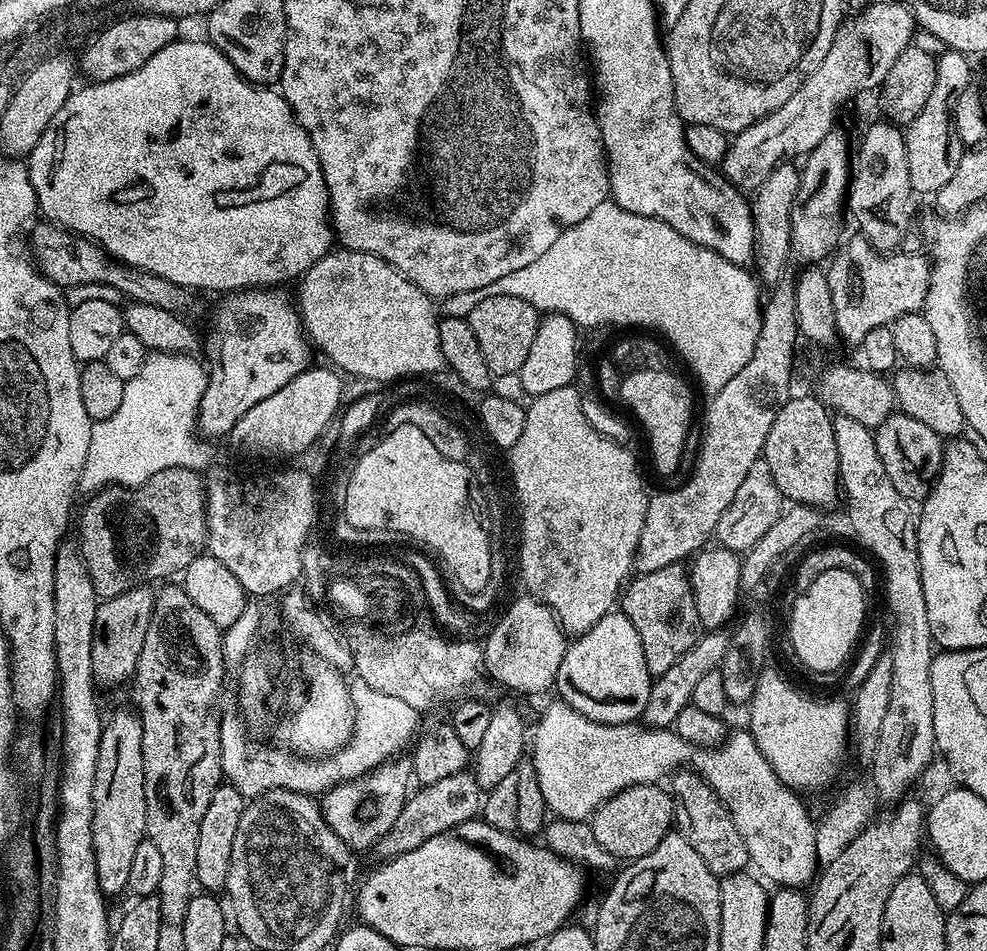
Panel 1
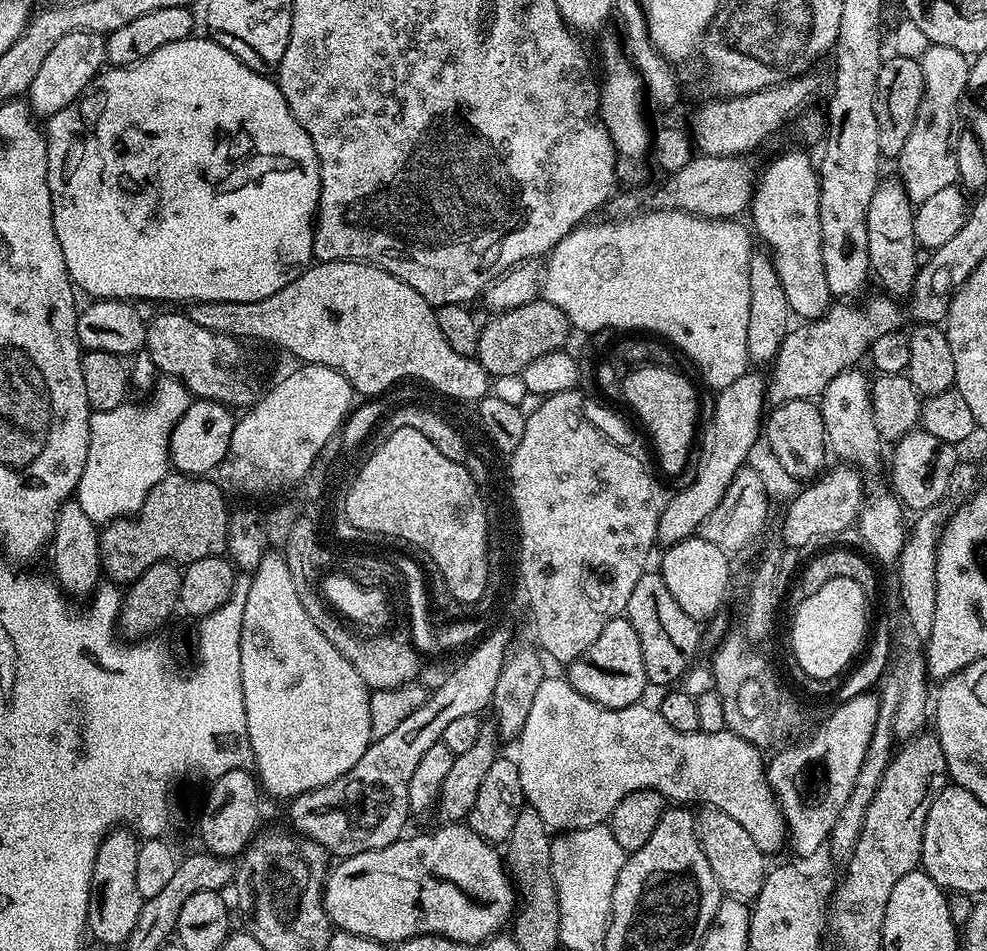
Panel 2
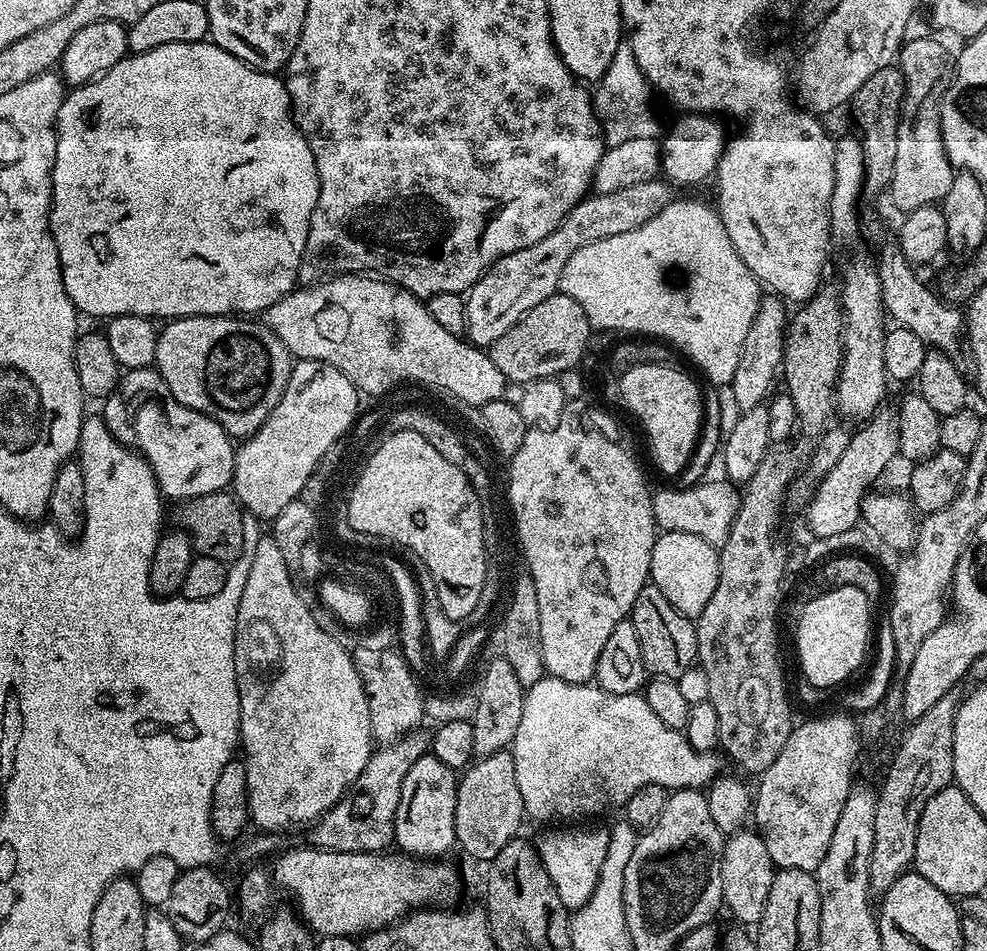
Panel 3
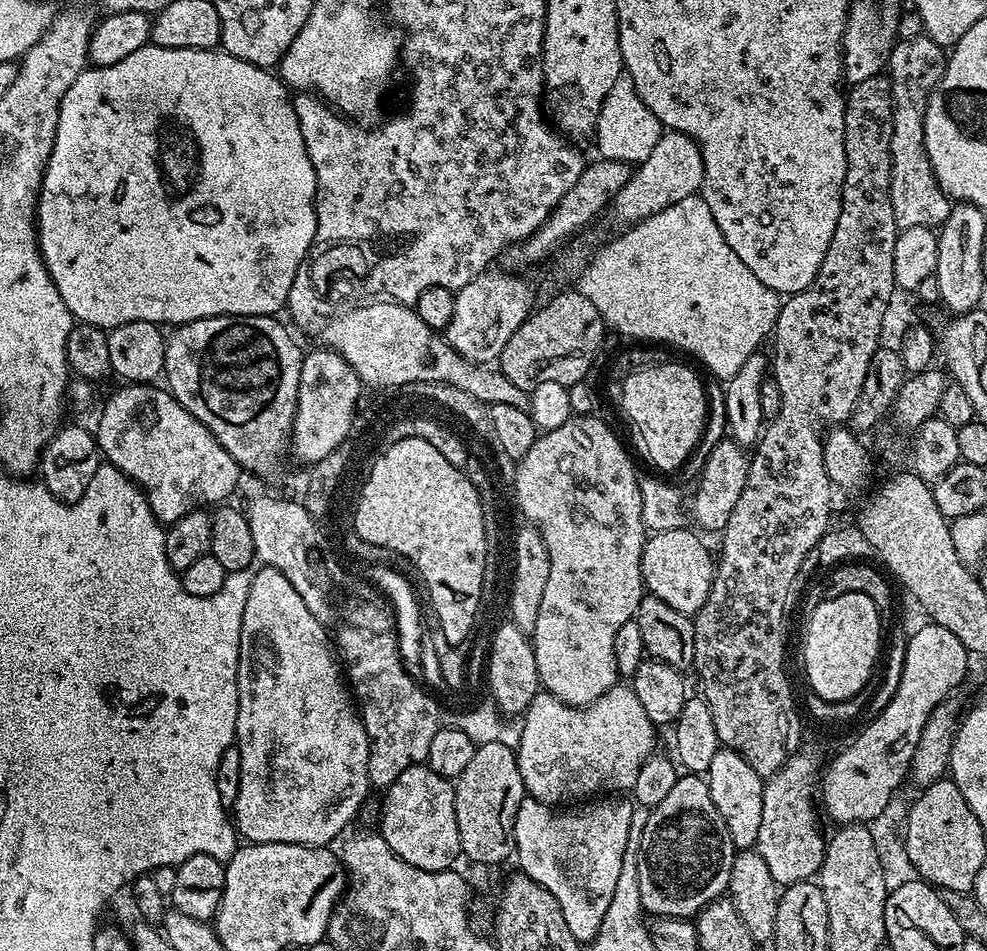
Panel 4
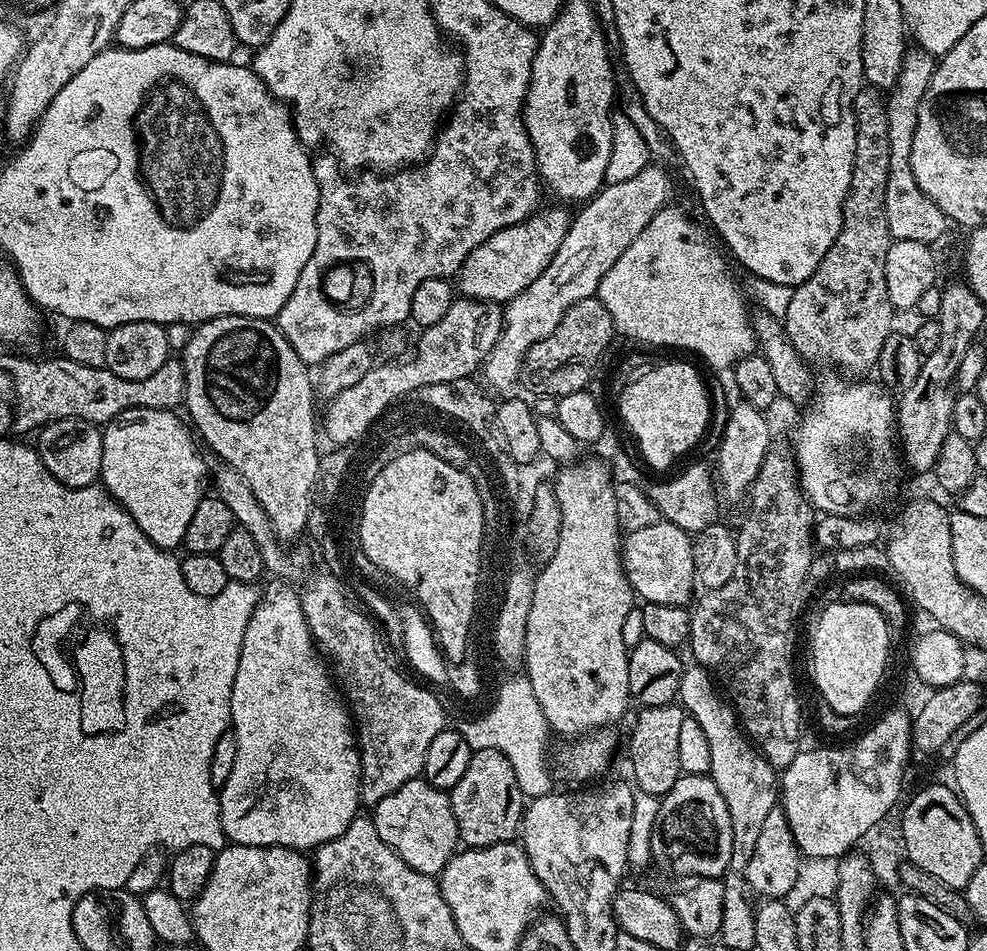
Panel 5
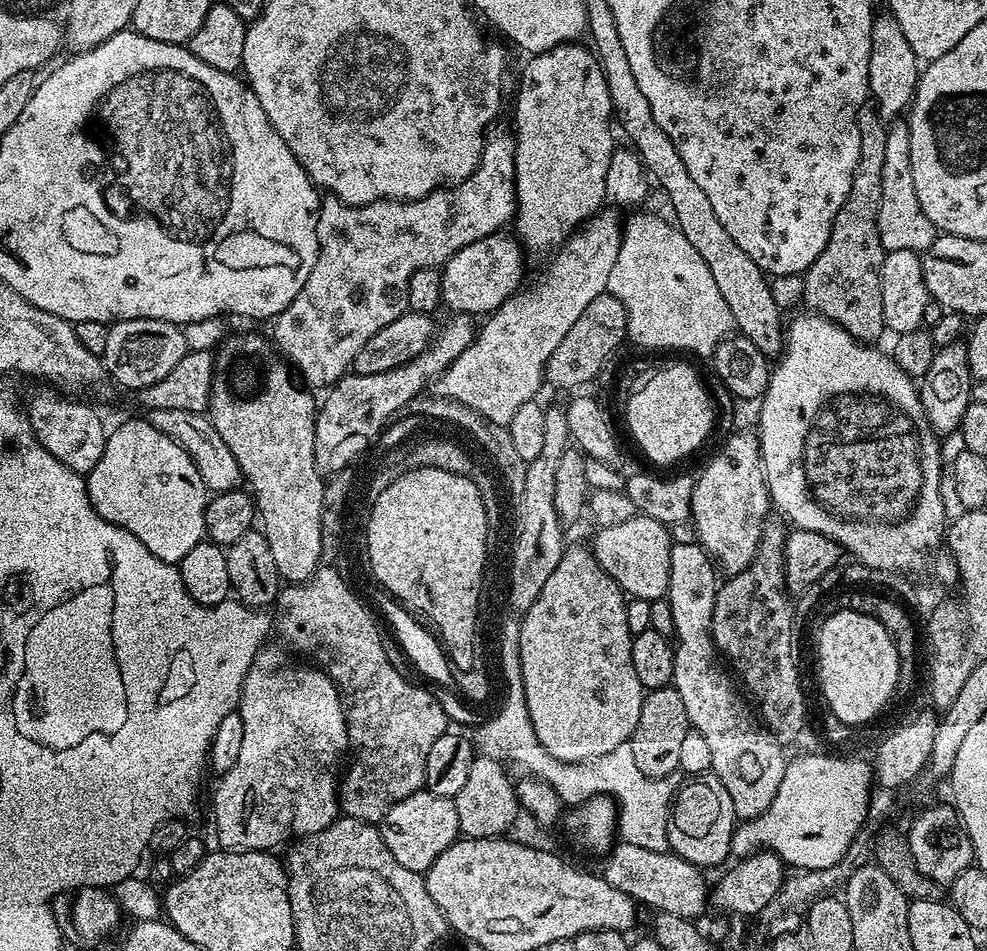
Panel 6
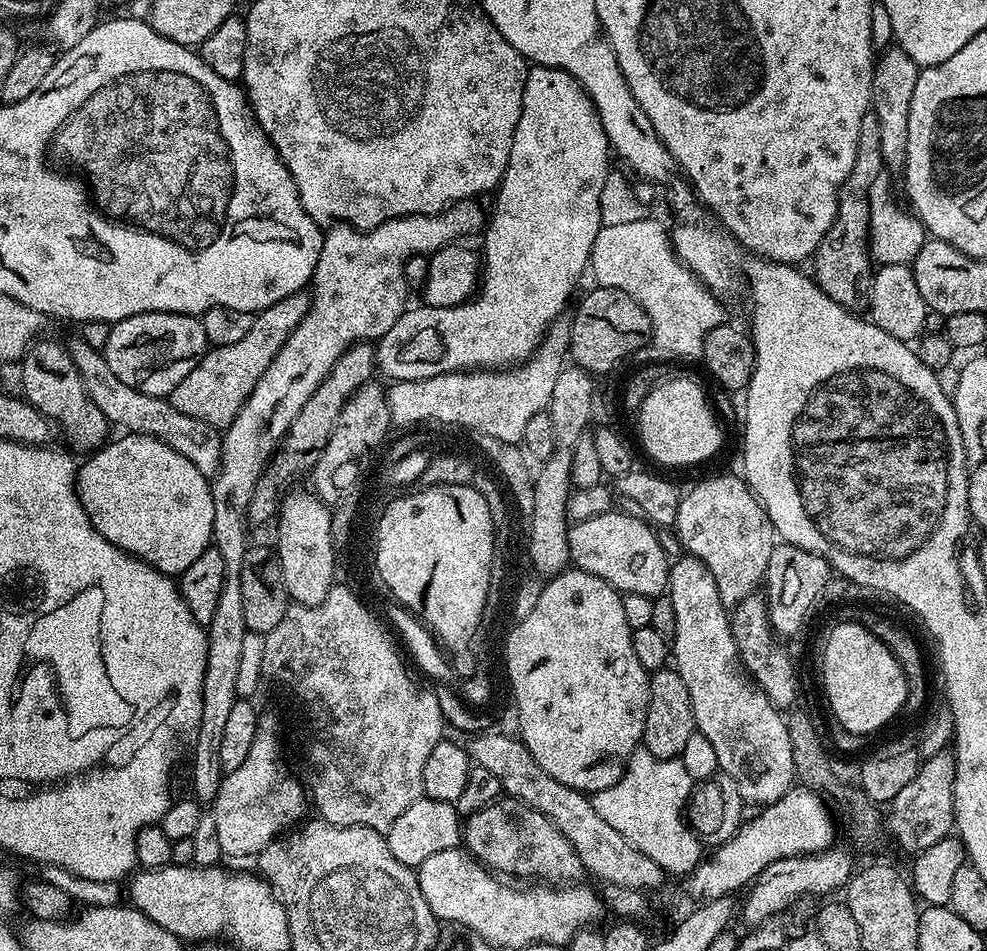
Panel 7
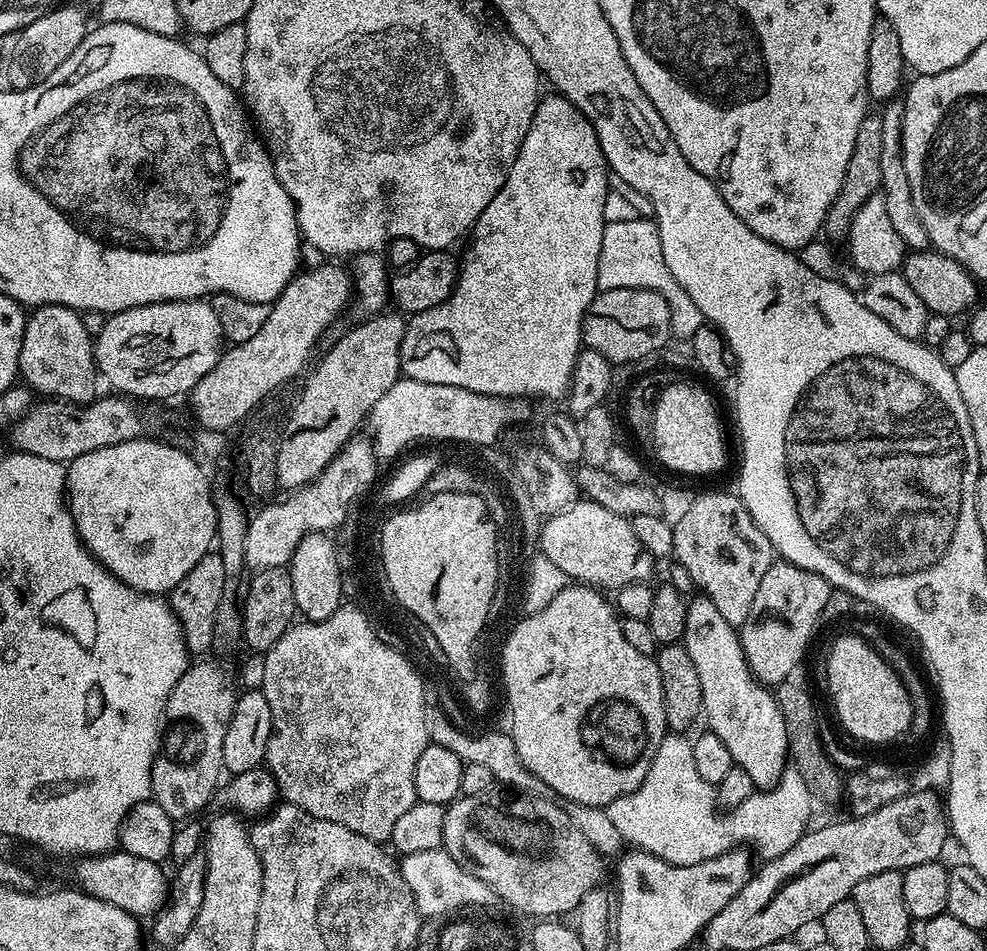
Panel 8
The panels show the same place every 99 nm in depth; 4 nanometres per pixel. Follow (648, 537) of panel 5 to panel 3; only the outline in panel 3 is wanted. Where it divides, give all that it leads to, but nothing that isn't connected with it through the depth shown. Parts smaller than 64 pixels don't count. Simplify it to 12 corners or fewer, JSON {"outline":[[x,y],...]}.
{"outline":[[660,532],[650,582],[689,618],[718,587],[717,545]]}

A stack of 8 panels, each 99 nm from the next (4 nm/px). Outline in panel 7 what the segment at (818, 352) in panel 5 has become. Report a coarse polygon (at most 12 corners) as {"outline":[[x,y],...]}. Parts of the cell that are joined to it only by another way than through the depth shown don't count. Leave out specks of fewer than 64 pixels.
{"outline":[[878,118],[858,130],[854,170],[816,248],[816,285],[864,310],[874,261],[868,195],[885,171]]}

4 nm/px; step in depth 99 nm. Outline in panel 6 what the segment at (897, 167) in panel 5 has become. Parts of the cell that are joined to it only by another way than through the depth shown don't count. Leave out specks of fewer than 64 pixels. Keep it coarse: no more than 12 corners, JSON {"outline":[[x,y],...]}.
{"outline":[[907,123],[888,124],[878,234],[928,251],[938,230],[914,194]]}

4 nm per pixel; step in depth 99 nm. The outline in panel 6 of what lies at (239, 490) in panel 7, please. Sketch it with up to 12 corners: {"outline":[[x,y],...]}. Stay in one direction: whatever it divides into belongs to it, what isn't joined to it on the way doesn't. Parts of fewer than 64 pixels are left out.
{"outline":[[516,142],[420,200],[325,195],[270,336],[327,389],[408,311],[416,270],[515,215]]}

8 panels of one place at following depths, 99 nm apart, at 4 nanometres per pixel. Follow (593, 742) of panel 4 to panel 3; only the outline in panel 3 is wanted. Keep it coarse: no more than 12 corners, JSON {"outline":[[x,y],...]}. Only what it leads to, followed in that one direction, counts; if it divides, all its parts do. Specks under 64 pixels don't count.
{"outline":[[527,685],[510,751],[524,811],[584,822],[638,790],[707,789],[643,695]]}

